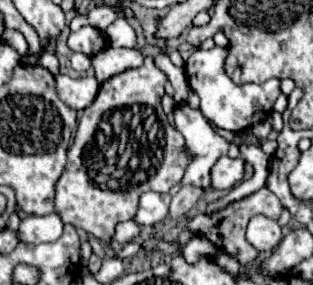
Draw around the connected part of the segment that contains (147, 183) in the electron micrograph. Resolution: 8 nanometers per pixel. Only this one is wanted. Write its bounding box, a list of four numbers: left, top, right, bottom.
[56,56,190,242]

